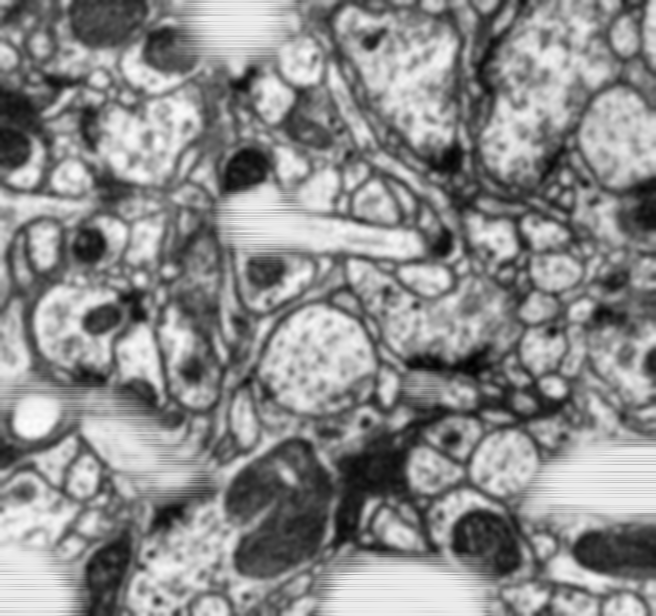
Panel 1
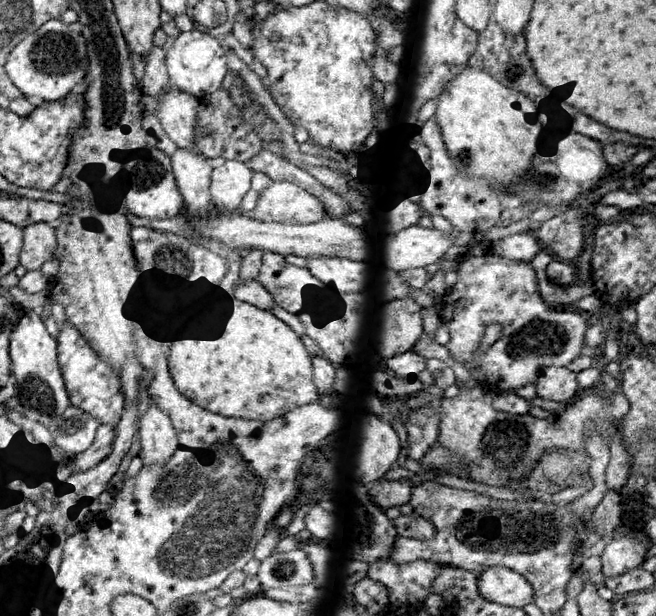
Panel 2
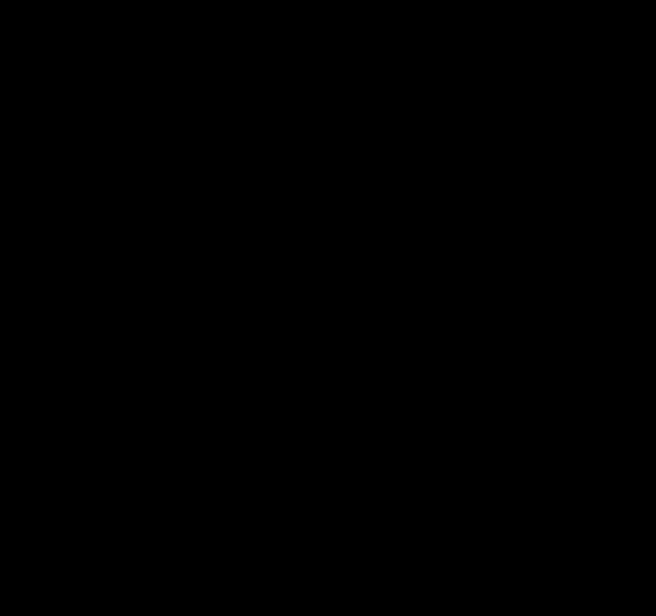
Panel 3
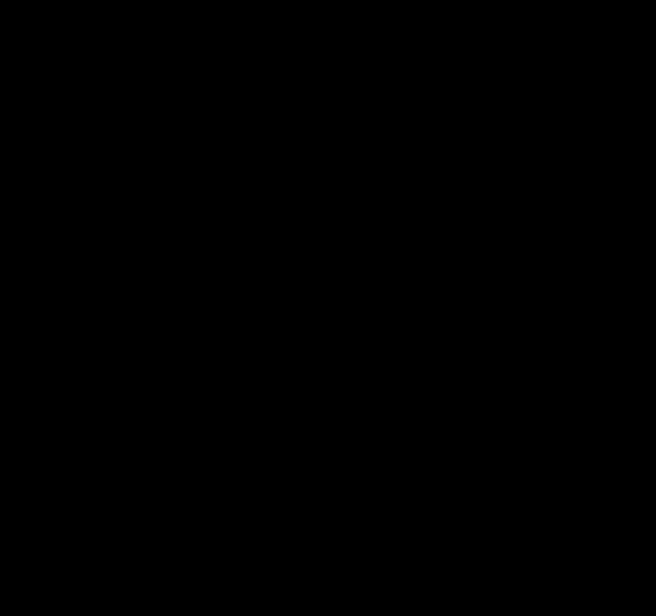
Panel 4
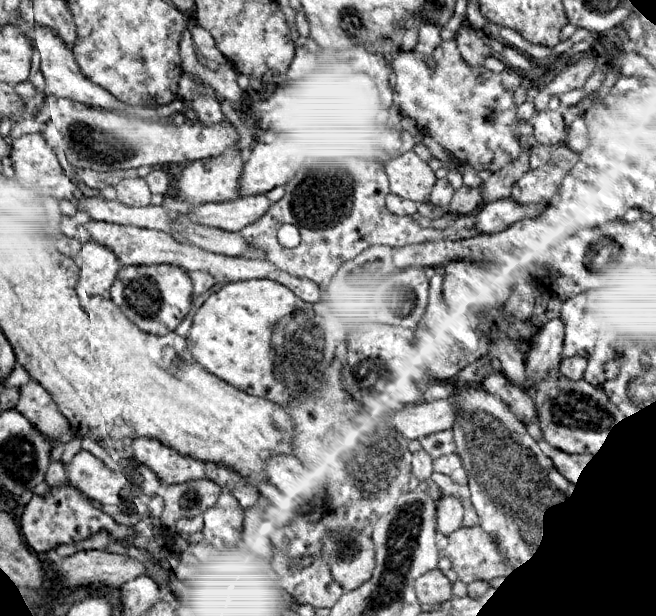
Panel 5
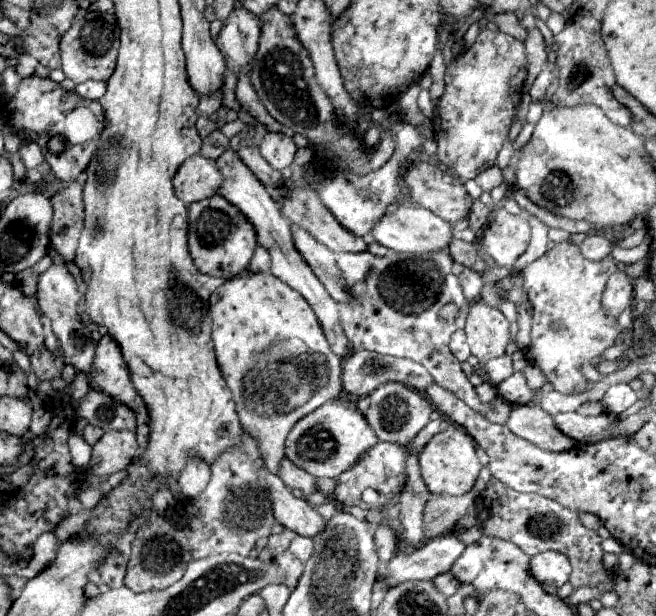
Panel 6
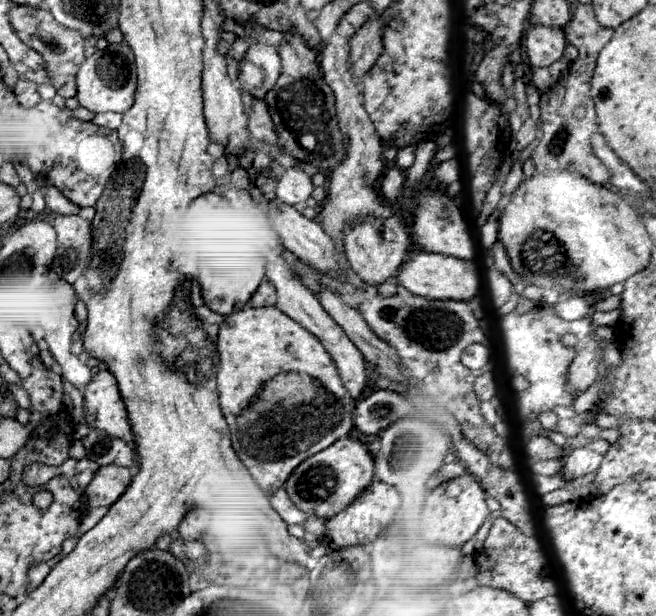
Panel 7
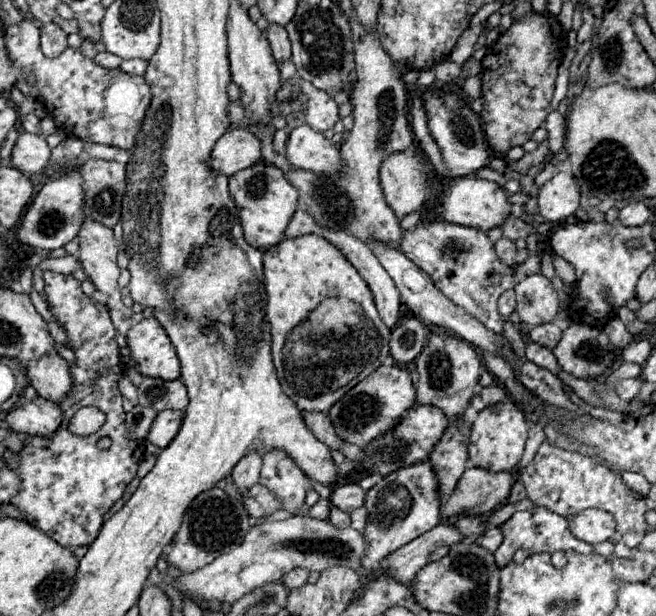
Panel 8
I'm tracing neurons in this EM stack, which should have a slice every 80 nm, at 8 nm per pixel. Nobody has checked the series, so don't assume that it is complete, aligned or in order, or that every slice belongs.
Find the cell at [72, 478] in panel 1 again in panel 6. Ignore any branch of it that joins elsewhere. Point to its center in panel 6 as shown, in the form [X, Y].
[1, 448]

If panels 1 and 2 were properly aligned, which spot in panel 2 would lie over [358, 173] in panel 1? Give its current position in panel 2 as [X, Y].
[263, 171]

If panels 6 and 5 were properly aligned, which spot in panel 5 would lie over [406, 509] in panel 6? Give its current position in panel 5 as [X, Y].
[489, 341]

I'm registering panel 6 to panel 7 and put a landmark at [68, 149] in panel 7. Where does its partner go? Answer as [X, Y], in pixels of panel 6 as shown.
[55, 120]

